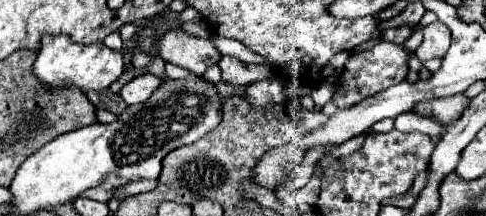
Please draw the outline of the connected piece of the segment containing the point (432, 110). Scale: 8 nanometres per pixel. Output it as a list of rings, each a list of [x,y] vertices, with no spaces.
[[[454,94],[450,98],[434,98],[434,102],[418,102],[412,112],[422,116],[434,116],[446,126],[450,122],[456,122],[464,114],[466,106],[470,106],[470,98],[464,94]]]

